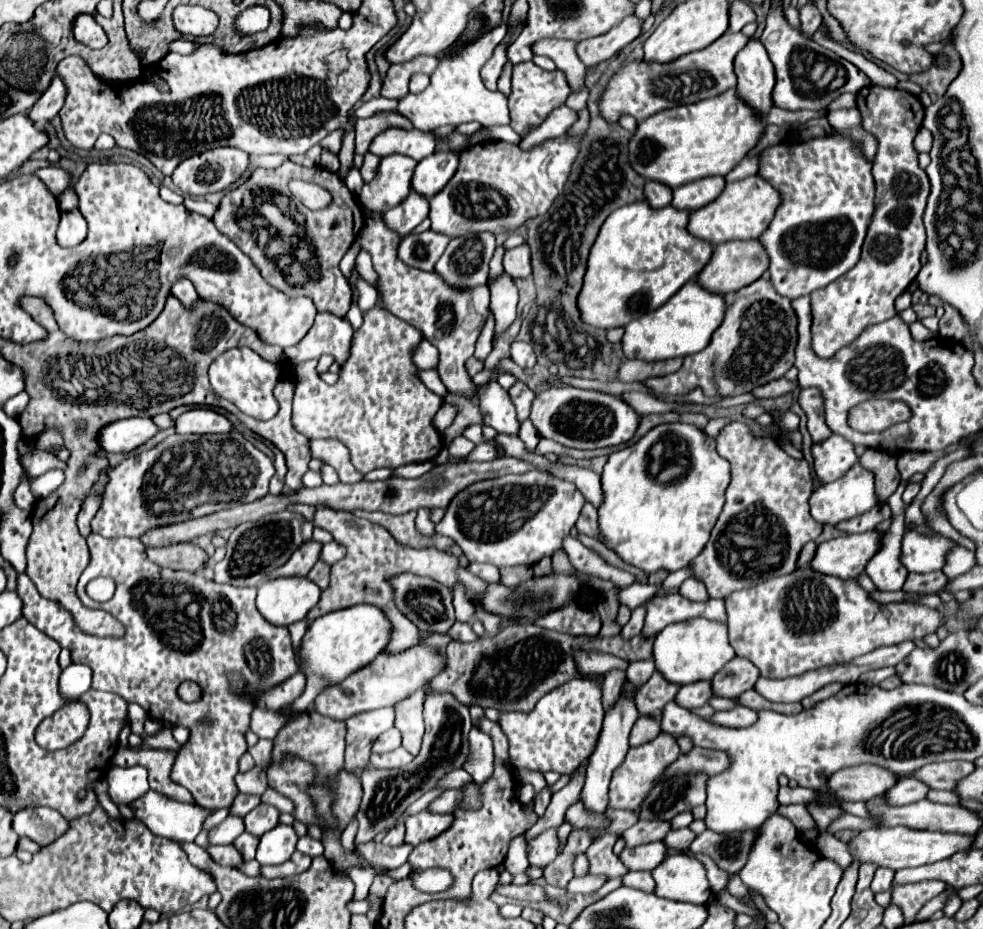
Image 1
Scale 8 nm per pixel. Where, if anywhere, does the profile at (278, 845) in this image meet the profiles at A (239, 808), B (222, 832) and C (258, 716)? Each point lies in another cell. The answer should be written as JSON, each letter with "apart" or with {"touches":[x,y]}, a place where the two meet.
{"A":"apart","B":"apart","C":"apart"}

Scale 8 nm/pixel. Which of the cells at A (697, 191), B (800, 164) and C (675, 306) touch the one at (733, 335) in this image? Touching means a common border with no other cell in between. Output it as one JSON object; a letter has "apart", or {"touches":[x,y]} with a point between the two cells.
{"A":"apart","B":{"touches":[777,291]},"C":{"touches":[713,332]}}

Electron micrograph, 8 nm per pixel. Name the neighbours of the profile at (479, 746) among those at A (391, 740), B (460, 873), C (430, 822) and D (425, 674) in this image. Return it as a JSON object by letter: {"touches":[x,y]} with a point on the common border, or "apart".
{"A":"apart","B":{"touches":[492,752]},"C":"apart","D":"apart"}

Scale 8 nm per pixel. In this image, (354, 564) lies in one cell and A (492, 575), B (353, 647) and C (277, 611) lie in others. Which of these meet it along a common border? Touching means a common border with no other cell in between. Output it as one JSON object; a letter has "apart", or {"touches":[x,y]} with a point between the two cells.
{"A":{"touches":[475,574]},"B":{"touches":[369,603]},"C":{"touches":[315,604]}}

